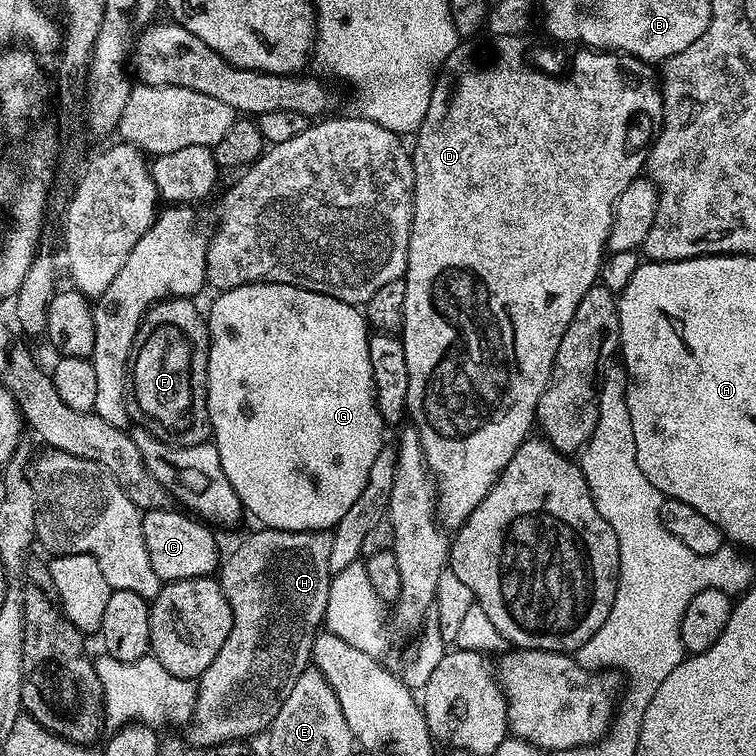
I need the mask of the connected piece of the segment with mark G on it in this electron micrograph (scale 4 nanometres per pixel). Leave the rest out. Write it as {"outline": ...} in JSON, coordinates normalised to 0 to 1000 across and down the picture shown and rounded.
{"outline":[[[353,373],[321,376],[313,381],[298,381],[287,392],[291,393],[282,399],[280,409],[274,409],[272,413],[272,422],[275,425],[275,552],[280,560],[279,581],[283,583],[288,595],[288,606],[294,611],[294,622],[299,627],[304,643],[310,643],[321,676],[327,681],[329,677],[331,681],[340,683],[345,688],[343,692],[348,697],[366,698],[368,701],[378,701],[380,704],[426,704],[438,701],[444,697],[444,692],[452,685],[452,680],[458,680],[458,675],[463,675],[463,669],[468,669],[468,664],[474,664],[474,653],[479,653],[479,647],[484,643],[484,631],[489,627],[489,616],[495,612],[495,606],[500,606],[500,601],[511,590],[511,582],[508,582],[511,562],[508,554],[503,550],[501,542],[497,540],[497,517],[492,515],[489,463],[487,462],[489,430],[483,414],[472,403],[459,402],[440,392],[433,392],[425,386],[405,384],[394,378],[384,378],[382,376],[356,376]]]}

